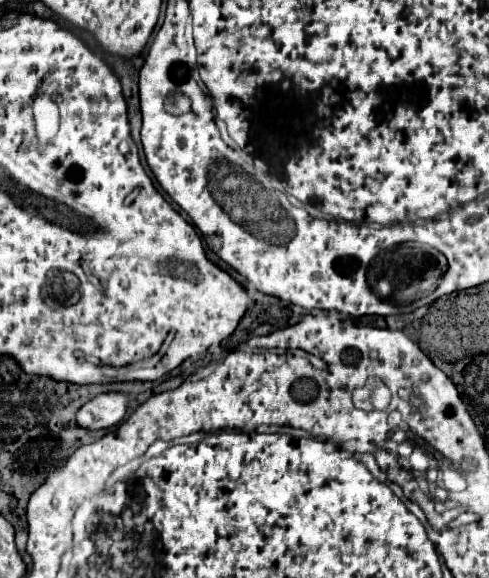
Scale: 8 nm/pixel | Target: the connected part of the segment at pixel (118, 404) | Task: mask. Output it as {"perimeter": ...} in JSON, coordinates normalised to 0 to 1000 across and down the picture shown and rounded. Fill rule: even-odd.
{"perimeter":[[[209,680],[180,694],[155,718],[155,732],[168,742],[200,746],[241,735],[258,718],[262,690],[254,680]]]}

